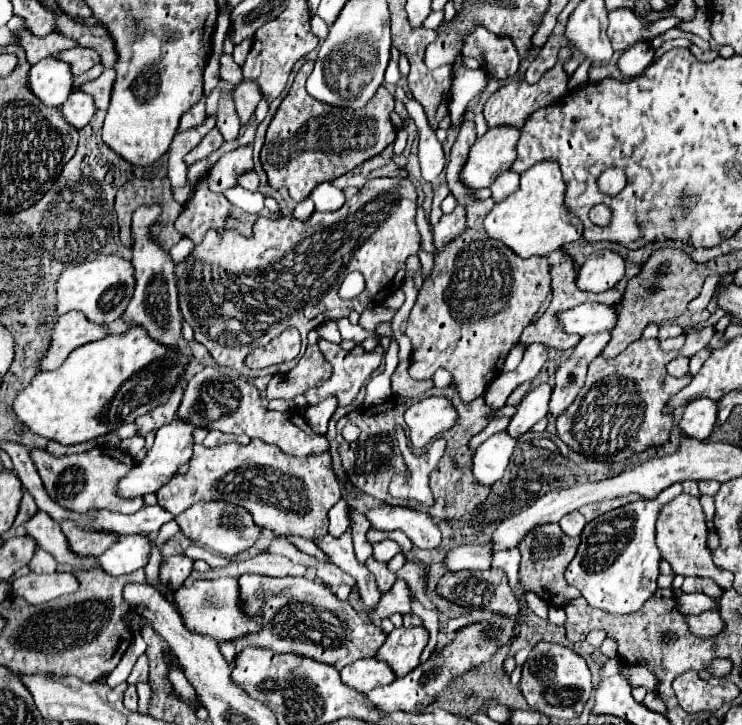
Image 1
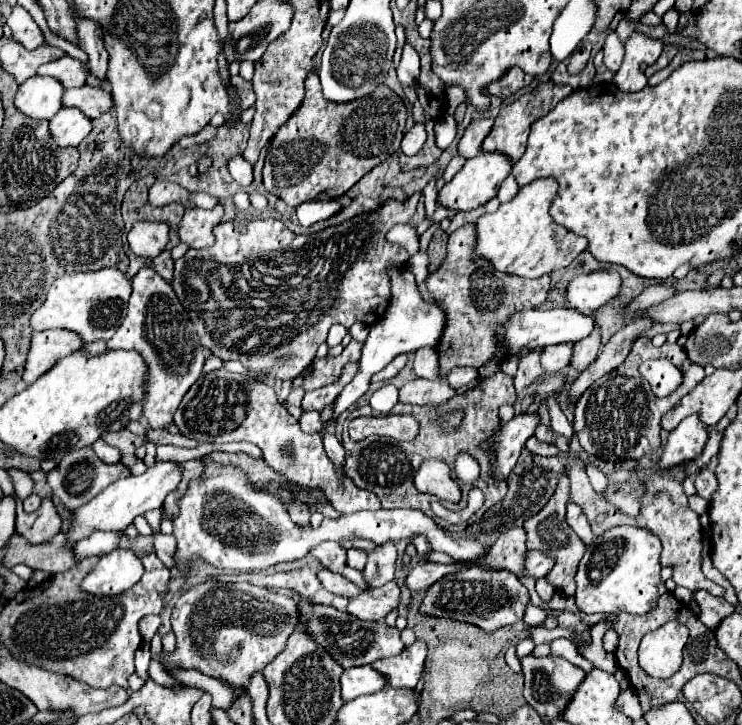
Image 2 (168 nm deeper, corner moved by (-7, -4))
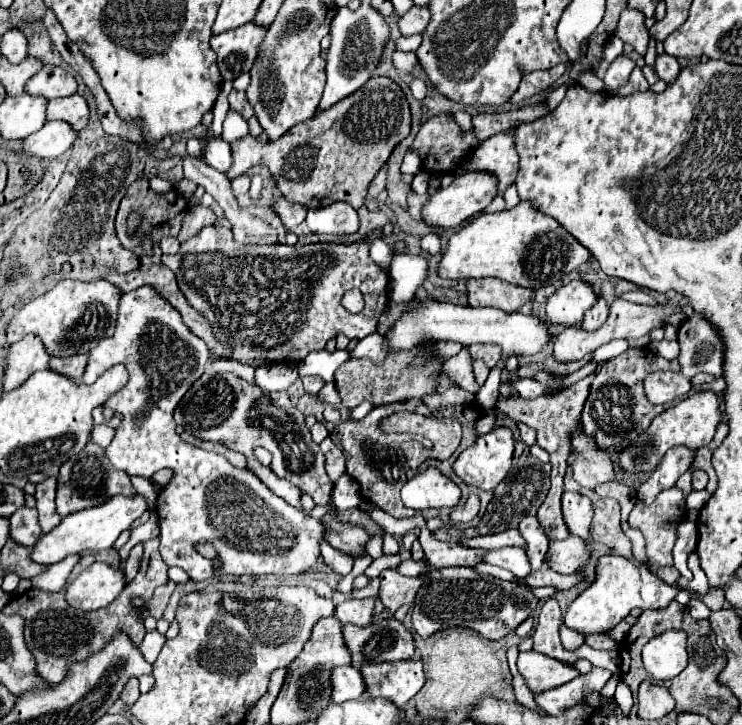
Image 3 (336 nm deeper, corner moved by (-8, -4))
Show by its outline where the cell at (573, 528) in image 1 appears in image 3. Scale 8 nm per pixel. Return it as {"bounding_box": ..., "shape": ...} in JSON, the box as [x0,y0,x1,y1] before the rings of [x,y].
{"bounding_box":[562,492,592,540],"shape":[[[578,492],[562,494],[562,514],[570,534],[580,536],[584,540],[590,538],[590,522],[592,522],[592,502]]]}

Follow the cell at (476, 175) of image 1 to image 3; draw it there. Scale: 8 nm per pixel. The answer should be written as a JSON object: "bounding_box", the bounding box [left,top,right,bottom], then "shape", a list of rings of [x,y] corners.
{"bounding_box":[422,172,498,228],"shape":[[[468,172],[464,176],[456,176],[456,180],[448,188],[440,188],[422,206],[422,222],[428,224],[430,228],[456,228],[470,216],[482,212],[494,200],[496,194],[498,194],[498,182],[492,174]]]}

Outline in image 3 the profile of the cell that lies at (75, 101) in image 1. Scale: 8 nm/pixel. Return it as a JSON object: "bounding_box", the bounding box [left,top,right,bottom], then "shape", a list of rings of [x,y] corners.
{"bounding_box":[22,120,76,160],"shape":[[[52,120],[46,122],[38,132],[22,140],[22,152],[26,156],[52,160],[62,156],[72,146],[74,140],[76,140],[76,132],[66,122]]]}

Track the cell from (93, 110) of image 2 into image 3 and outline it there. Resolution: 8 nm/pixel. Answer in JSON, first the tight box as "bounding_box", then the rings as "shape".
{"bounding_box":[46,94,88,132],"shape":[[[78,94],[66,98],[54,98],[46,104],[46,120],[68,122],[78,132],[88,124],[88,104]]]}

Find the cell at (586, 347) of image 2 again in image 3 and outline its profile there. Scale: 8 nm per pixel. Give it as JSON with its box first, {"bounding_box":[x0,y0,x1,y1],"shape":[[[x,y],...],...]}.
{"bounding_box":[582,296,608,330],"shape":[[[600,296],[598,302],[596,302],[596,304],[588,310],[588,314],[584,316],[582,326],[588,328],[588,330],[594,330],[596,326],[600,326],[600,324],[606,320],[606,316],[608,316],[608,304],[606,304],[606,300]]]}

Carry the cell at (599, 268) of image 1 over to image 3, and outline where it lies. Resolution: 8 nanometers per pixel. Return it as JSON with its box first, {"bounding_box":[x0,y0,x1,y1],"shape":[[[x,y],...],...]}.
{"bounding_box":[546,280,596,326],"shape":[[[572,280],[570,284],[556,290],[546,302],[546,316],[552,324],[574,326],[582,322],[584,312],[596,302],[596,294],[582,280]]]}

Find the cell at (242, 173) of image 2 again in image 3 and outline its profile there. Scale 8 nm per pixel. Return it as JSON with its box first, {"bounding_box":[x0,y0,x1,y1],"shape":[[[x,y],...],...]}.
{"bounding_box":[202,132,232,172],"shape":[[[206,132],[202,144],[204,144],[204,162],[208,166],[212,166],[218,172],[226,172],[232,166],[232,154],[228,142],[224,142],[222,138],[214,138],[210,132]]]}

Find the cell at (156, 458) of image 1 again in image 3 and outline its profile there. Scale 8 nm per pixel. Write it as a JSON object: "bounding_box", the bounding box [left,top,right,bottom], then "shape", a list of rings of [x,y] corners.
{"bounding_box":[30,496,146,566],"shape":[[[114,496],[108,502],[94,506],[94,508],[86,508],[80,512],[74,512],[66,518],[62,518],[62,522],[50,532],[50,534],[42,534],[38,538],[38,542],[34,544],[30,558],[36,564],[42,566],[50,566],[56,564],[60,560],[64,560],[70,554],[80,554],[80,552],[100,552],[110,548],[116,538],[130,528],[130,524],[142,514],[146,512],[146,500],[144,496],[136,496],[136,498],[126,498],[126,496]]]}

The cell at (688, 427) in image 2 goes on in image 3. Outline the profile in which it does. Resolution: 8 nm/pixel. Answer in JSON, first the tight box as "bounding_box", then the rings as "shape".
{"bounding_box":[638,446,694,502],"shape":[[[676,446],[666,452],[658,468],[650,474],[650,478],[640,486],[638,498],[642,502],[654,502],[654,496],[658,496],[662,490],[668,490],[676,484],[676,480],[690,468],[694,462],[694,450],[686,446]]]}

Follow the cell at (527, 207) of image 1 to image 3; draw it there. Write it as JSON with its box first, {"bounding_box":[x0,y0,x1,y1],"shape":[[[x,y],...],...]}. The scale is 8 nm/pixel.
{"bounding_box":[438,202,590,290],"shape":[[[520,202],[512,210],[480,214],[454,232],[438,264],[438,276],[446,280],[500,278],[516,286],[540,290],[558,284],[588,258],[590,252],[554,218],[534,210],[530,202]]]}

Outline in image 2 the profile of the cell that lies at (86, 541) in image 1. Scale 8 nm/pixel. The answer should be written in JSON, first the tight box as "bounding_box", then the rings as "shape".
{"bounding_box":[3,532,79,574],"shape":[[[61,532],[49,542],[43,542],[37,546],[27,542],[19,534],[15,534],[9,540],[9,550],[3,558],[3,564],[7,568],[13,568],[15,564],[27,564],[31,568],[37,568],[49,574],[65,572],[77,566],[79,560],[73,558],[73,550],[61,550],[61,542],[65,542],[65,538],[61,538]]]}

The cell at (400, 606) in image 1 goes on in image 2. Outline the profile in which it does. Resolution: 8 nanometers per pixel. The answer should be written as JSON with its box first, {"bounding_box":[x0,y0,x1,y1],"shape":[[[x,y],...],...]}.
{"bounding_box":[347,582,401,622],"shape":[[[389,582],[381,588],[371,588],[361,596],[353,598],[347,606],[347,612],[355,618],[369,622],[383,622],[385,616],[399,606],[401,588],[397,582]]]}

